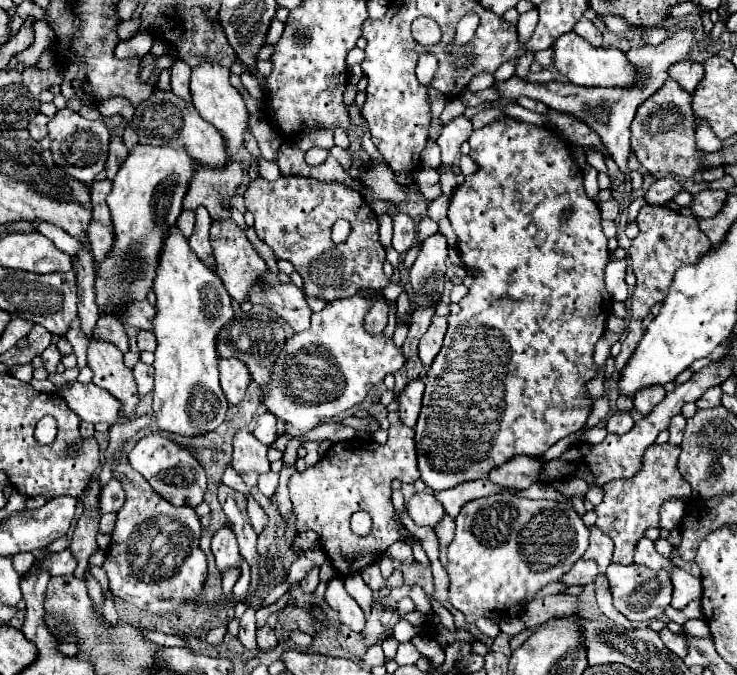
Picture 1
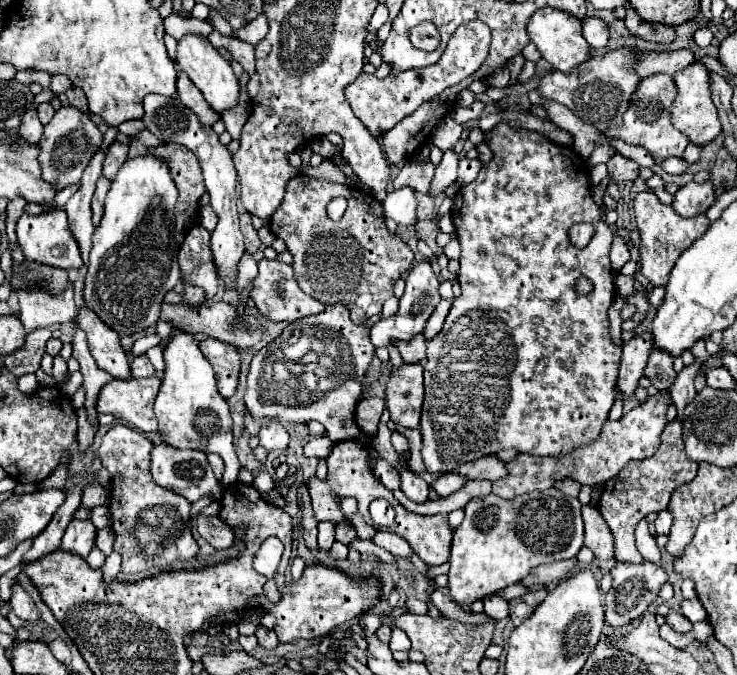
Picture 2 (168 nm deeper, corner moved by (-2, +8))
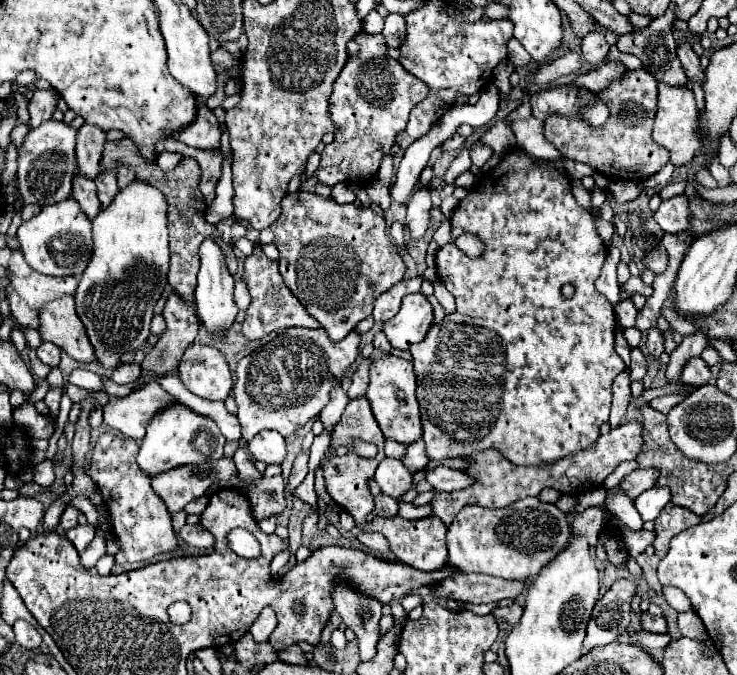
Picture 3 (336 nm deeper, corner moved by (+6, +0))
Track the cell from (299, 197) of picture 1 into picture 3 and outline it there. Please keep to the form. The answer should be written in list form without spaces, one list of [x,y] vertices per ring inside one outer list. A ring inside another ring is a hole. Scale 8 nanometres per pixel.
[[[308,191],[288,193],[282,199],[282,215],[270,227],[274,231],[274,243],[280,251],[280,273],[286,287],[298,297],[306,311],[320,321],[332,341],[342,341],[362,319],[372,315],[372,307],[378,295],[402,281],[406,265],[398,249],[390,243],[384,217],[376,215],[370,207],[356,203],[338,205],[332,197],[322,197]]]

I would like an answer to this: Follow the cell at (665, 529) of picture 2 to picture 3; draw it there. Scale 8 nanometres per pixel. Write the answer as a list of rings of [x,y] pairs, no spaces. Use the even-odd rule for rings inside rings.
[[[622,529],[622,537],[624,537],[624,543],[628,547],[630,557],[644,553],[644,549],[654,543],[654,531],[646,531],[646,529],[640,533],[634,533],[630,529]]]

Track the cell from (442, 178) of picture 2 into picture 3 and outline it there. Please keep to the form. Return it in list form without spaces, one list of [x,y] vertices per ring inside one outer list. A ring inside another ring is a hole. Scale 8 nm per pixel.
[[[416,191],[408,201],[408,215],[406,225],[410,229],[412,239],[420,239],[430,223],[430,209],[432,209],[432,191]]]

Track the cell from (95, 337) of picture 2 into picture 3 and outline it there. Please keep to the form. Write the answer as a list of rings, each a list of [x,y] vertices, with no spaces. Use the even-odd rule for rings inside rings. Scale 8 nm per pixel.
[[[62,297],[46,305],[40,313],[40,335],[64,349],[72,359],[94,363],[94,347],[86,337],[86,329],[76,315],[74,297]]]

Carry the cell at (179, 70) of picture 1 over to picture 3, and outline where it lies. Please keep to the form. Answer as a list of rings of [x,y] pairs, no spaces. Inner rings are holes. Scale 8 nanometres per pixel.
[[[196,97],[198,101],[198,113],[196,119],[186,125],[186,129],[182,129],[182,133],[178,135],[178,139],[190,147],[198,147],[198,149],[218,149],[220,147],[220,127],[218,127],[218,119],[212,113],[212,109],[206,107],[206,103]]]

